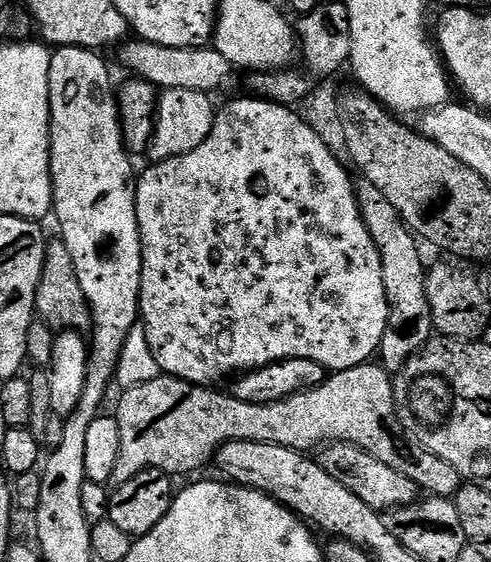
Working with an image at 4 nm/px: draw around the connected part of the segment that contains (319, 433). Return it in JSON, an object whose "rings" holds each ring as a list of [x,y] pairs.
{"rings":[[[377,362],[342,368],[345,369],[334,376],[333,373],[326,375],[324,382],[317,388],[303,390],[299,394],[291,394],[291,398],[286,400],[266,404],[239,402],[239,398],[235,398],[228,391],[217,392],[221,390],[213,386],[192,384],[164,374],[155,378],[155,382],[143,382],[143,386],[126,388],[120,393],[121,401],[117,404],[117,412],[115,411],[115,419],[119,426],[119,462],[115,462],[112,483],[119,485],[131,482],[135,474],[143,474],[143,470],[152,468],[166,472],[174,478],[185,476],[188,472],[197,472],[208,460],[210,463],[227,442],[267,442],[275,446],[287,446],[291,450],[306,454],[334,442],[344,442],[379,458],[379,462],[391,466],[391,470],[407,474],[407,478],[414,480],[418,489],[430,497],[456,496],[463,483],[459,470],[455,470],[451,462],[443,462],[439,454],[431,454],[431,450],[418,444],[405,431],[400,418],[397,417],[393,397],[394,377]]]}

